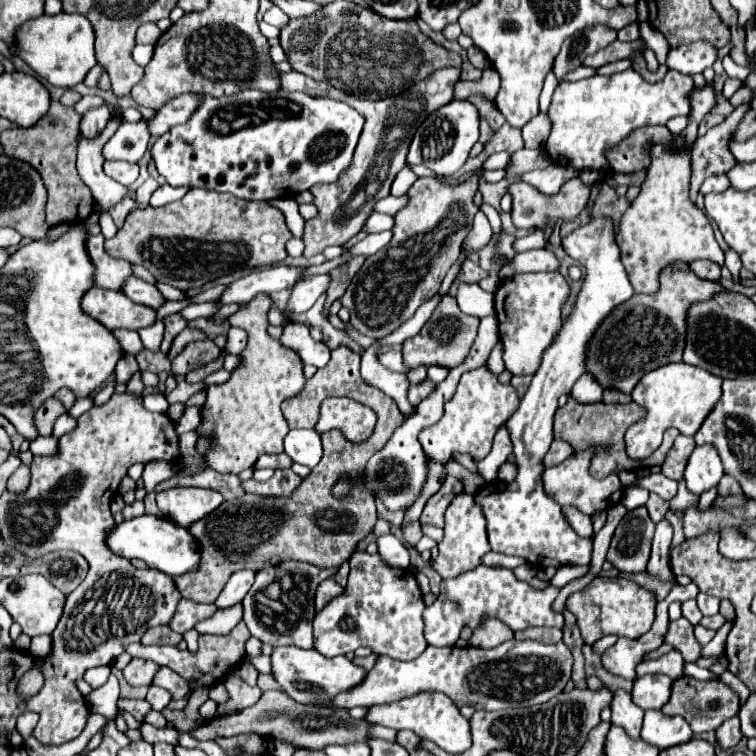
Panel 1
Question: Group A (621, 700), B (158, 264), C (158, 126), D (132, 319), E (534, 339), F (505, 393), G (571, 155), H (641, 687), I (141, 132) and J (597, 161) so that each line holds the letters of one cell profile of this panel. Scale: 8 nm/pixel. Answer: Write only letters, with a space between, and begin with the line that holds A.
A
B
C
D
E
F
G J
H
I

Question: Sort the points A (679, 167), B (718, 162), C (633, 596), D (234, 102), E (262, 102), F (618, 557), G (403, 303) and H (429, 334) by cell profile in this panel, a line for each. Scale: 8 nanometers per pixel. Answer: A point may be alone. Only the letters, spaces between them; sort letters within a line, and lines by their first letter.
A
B
C
D E
F
G
H

